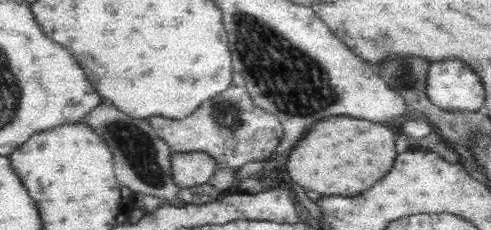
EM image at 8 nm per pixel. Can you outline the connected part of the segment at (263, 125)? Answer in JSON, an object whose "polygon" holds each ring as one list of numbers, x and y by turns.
{"polygon":[[234,74,232,86,226,92,204,102,188,118,173,120,156,116,151,117,149,122,152,129,174,152,204,151,217,163,217,169,238,170,250,162,269,159,284,138,281,121,274,114,254,106,240,74]]}

